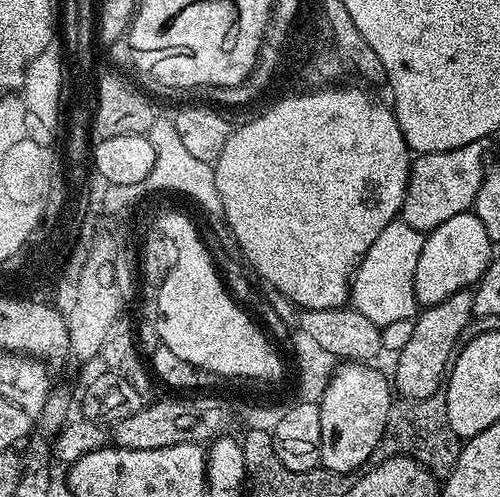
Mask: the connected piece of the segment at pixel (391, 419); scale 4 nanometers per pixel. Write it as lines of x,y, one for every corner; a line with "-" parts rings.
443,392
429,396
428,398
403,398
391,403
391,411
385,424
385,432
377,444
377,448
371,453
371,462
384,462
387,458
394,458
396,454
403,454
406,458
416,458
436,476
446,476
457,464
461,449
461,439
454,434
449,426
448,413
446,411
446,396

